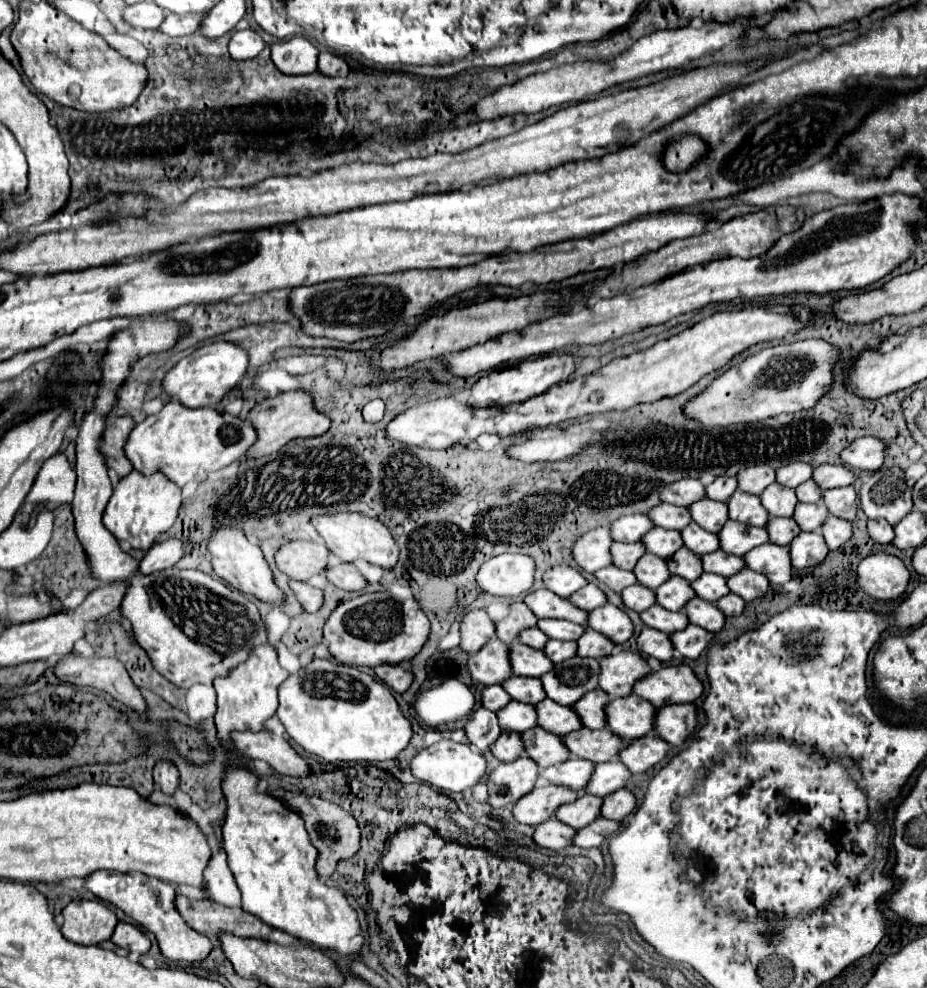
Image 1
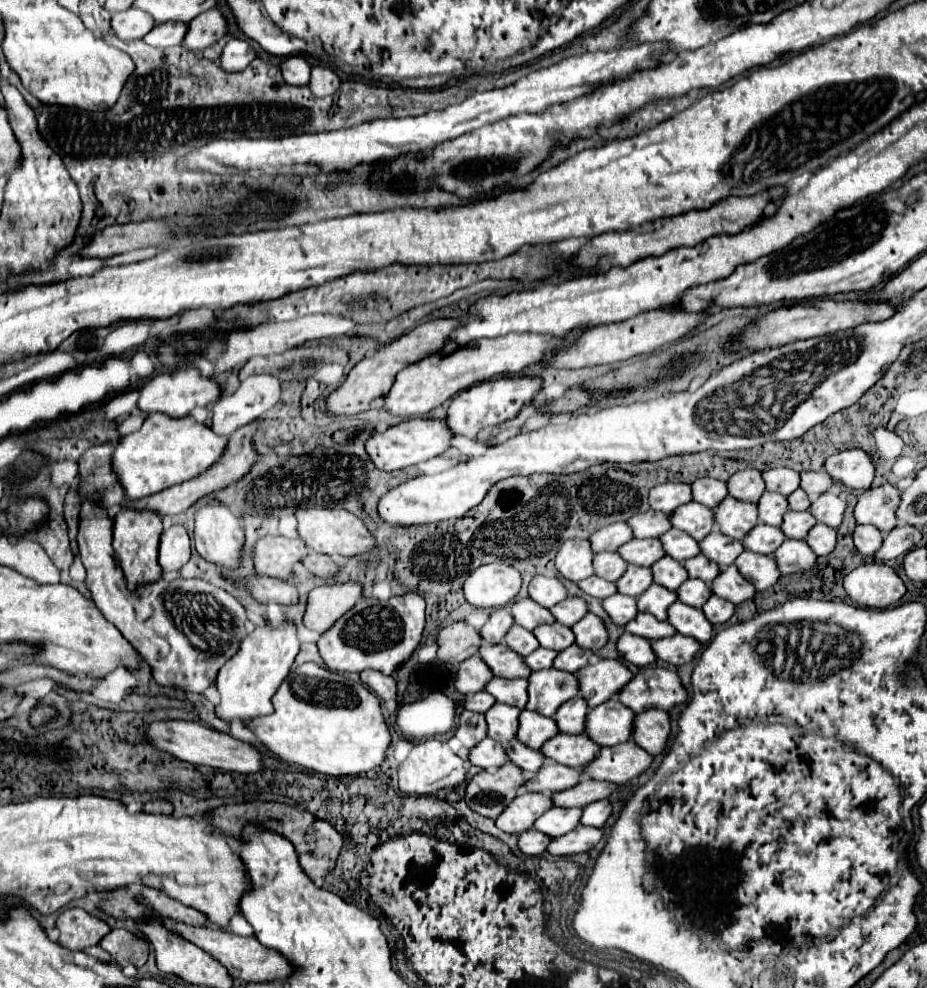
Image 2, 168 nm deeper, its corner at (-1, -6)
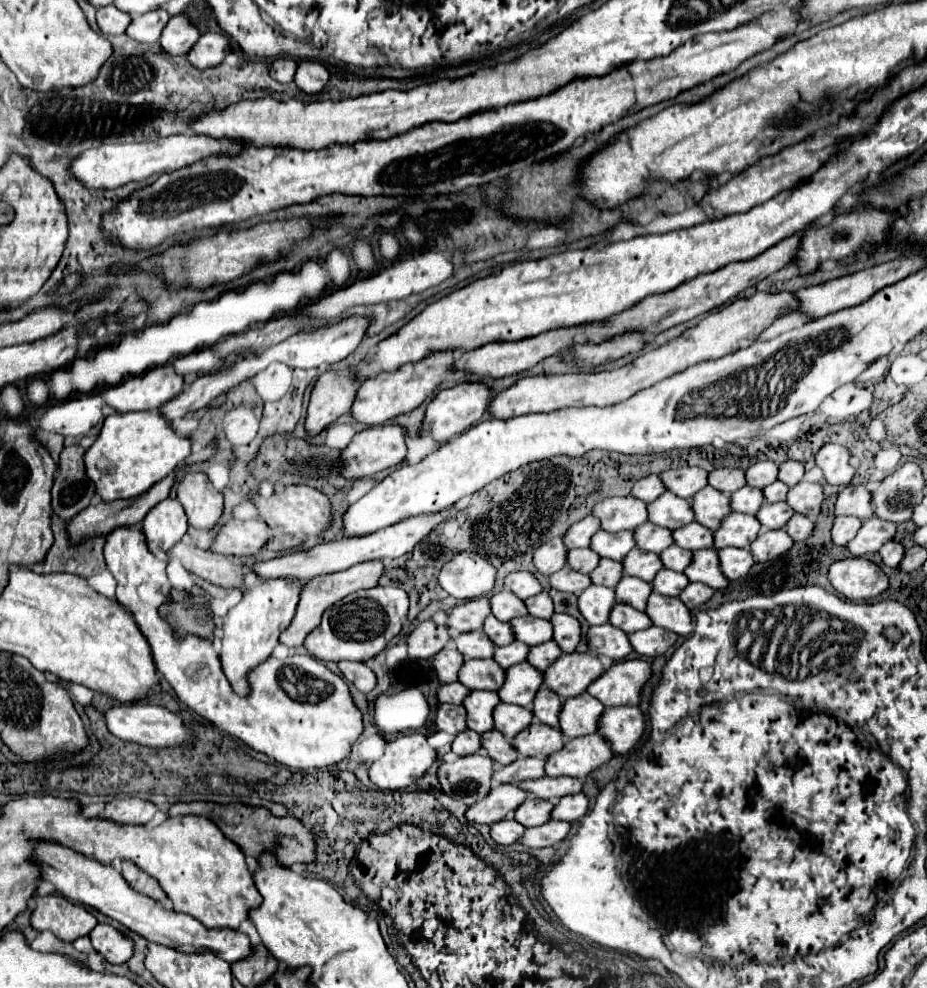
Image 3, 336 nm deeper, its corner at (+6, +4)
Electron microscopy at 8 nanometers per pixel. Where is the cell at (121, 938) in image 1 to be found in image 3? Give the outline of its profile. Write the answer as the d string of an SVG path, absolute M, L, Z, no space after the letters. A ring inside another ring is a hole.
M97 924L89 938L93 948L111 964L123 964L133 956L133 942L109 924Z

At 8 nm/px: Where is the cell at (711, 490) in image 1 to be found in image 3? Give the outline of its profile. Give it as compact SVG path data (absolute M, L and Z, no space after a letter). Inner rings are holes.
M675 468L659 474L665 488L681 498L691 498L697 490L707 486L707 472L701 468Z

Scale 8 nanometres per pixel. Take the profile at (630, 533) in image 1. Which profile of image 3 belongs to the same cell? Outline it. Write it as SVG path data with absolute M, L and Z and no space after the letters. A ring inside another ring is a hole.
M587 516L583 520L579 520L577 524L569 526L569 530L565 532L563 540L565 540L565 548L587 548L591 536L599 530L599 520L593 516Z

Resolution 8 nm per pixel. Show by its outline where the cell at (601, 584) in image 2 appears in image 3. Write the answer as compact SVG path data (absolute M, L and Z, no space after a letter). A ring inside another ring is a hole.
M569 566L561 568L561 572L551 574L549 584L551 584L551 588L555 588L559 592L569 592L569 594L581 594L587 586L591 586L587 574L575 572Z

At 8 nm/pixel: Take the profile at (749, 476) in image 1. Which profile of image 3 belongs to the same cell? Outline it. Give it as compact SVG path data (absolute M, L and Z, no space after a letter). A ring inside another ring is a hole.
M719 468L719 470L709 472L707 482L715 490L725 492L725 494L731 494L737 488L743 488L745 486L745 476L743 476L743 470L737 470L737 468Z

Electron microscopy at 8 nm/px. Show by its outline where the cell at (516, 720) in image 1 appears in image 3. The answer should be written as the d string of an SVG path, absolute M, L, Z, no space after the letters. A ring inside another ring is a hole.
M471 692L463 706L467 710L467 728L477 734L489 732L493 728L493 708L499 704L497 692Z

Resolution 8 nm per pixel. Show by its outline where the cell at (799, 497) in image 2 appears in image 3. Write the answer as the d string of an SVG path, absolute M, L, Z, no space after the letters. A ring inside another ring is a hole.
M773 482L773 484L765 486L765 490L763 490L765 502L773 504L773 502L781 502L781 500L785 500L787 490L789 490L789 486L785 486L785 484L781 484L781 482Z

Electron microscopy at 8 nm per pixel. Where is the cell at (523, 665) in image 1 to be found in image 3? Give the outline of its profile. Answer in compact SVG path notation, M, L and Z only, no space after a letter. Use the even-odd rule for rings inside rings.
M481 630L457 634L453 638L453 642L457 644L457 650L465 658L491 658L493 650L495 650L495 644Z

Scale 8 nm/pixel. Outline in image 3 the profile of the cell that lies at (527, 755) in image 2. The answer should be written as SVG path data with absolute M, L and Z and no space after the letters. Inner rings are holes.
M489 730L481 734L481 748L489 754L491 760L495 760L499 766L507 766L513 760L517 760L517 752L513 752L515 748L511 748L511 744L501 736L501 732L497 730Z

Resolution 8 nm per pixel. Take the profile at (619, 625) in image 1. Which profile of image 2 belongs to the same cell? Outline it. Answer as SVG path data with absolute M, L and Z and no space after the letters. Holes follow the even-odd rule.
M592 612L586 614L580 622L576 622L572 626L572 632L576 634L576 644L582 648L590 648L590 650L600 650L610 640L604 620L600 620Z

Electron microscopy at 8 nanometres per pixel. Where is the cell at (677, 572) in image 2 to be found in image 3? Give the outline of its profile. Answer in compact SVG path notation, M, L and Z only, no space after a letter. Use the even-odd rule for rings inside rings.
M633 548L621 564L623 564L625 576L635 576L635 578L641 578L645 582L651 582L655 578L655 574L663 568L661 558L657 554L643 552L643 550L637 550L637 548Z

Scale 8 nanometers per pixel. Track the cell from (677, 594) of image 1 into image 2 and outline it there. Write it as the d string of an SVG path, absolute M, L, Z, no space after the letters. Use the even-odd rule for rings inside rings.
M652 584L640 598L638 598L638 610L640 612L650 612L654 614L658 620L666 620L668 618L668 606L674 604L676 592L672 590L664 590L664 586L656 586Z

